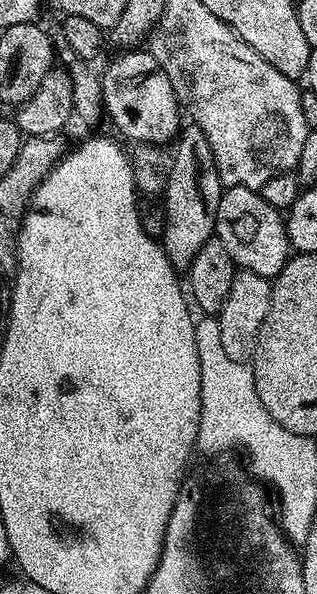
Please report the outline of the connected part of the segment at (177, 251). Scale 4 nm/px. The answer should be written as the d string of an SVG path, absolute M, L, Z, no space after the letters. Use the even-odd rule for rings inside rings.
M187 124L179 134L179 143L173 146L173 153L173 172L169 172L167 189L161 195L165 212L161 245L176 271L187 272L201 246L215 233L217 204L225 187L219 179L209 140L205 140L205 132L201 132L201 128Z

